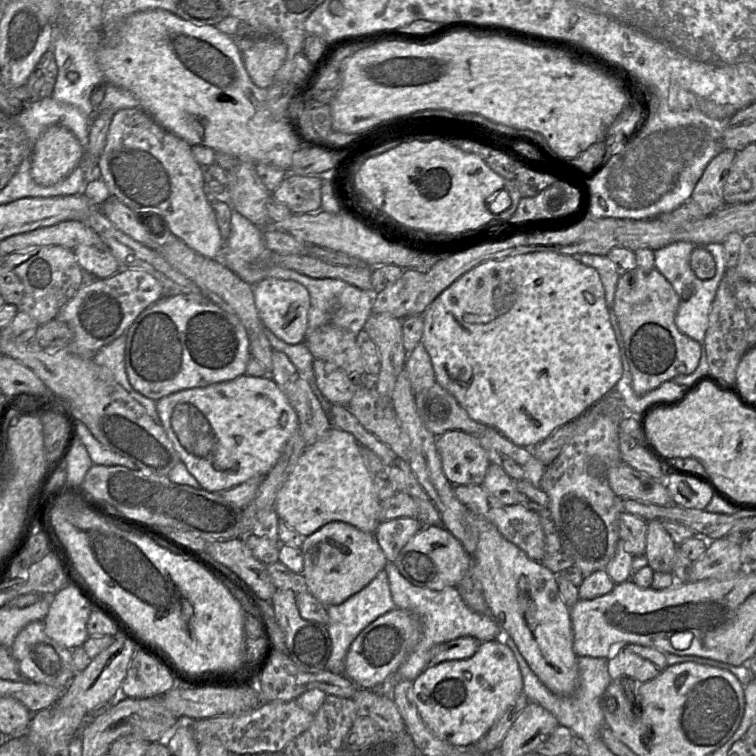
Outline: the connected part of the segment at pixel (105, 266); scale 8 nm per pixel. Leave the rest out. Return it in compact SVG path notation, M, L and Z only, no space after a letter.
M80 245L73 251L81 269L99 279L111 277L121 270L117 259L108 248L98 249L94 246Z

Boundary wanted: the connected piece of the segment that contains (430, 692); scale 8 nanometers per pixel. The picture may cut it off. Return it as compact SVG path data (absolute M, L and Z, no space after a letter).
M495 640L481 642L475 654L468 659L445 661L437 665L429 666L413 681L414 702L416 704L419 715L421 716L427 728L436 737L442 740L446 740L452 745L460 748L472 748L477 742L479 742L479 740L484 738L484 736L491 730L491 728L495 725L498 719L522 693L523 679L513 652L506 644L501 644Z

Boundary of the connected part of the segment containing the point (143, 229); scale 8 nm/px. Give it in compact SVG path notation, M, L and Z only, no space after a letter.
M112 196L100 206L100 210L117 229L152 250L177 239L161 216L136 214Z

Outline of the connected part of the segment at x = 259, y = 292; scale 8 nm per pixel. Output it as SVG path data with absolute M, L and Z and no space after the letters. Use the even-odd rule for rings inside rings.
M268 278L253 287L254 301L265 328L287 344L304 342L308 327L310 295L308 290L293 280Z

